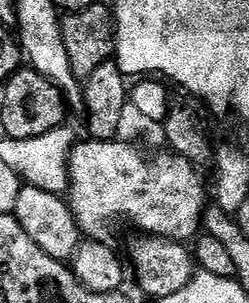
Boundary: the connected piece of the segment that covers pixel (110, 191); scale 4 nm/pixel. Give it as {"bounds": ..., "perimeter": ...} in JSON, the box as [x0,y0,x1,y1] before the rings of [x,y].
{"bounds":[66,140,206,244],"perimeter":[[[95,140],[81,141],[72,151],[69,160],[69,176],[71,182],[68,185],[66,193],[66,201],[72,207],[74,216],[76,217],[76,224],[80,227],[80,233],[88,240],[108,240],[111,239],[112,229],[115,228],[119,222],[129,222],[134,229],[140,230],[141,235],[151,236],[153,238],[170,238],[174,242],[182,242],[185,244],[191,243],[193,239],[201,233],[202,223],[204,220],[204,212],[206,209],[206,201],[204,202],[204,182],[200,179],[201,171],[193,166],[191,162],[187,162],[185,158],[180,158],[178,155],[171,152],[163,152],[164,154],[156,154],[152,159],[148,159],[142,151],[136,146],[127,146],[121,140],[113,140],[111,142],[97,142]]]}

